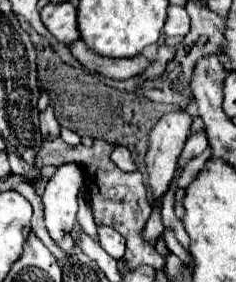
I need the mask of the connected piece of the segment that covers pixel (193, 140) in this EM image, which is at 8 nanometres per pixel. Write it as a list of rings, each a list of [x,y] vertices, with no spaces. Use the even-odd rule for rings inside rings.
[[[199,132],[199,134],[191,134],[185,142],[185,148],[179,156],[179,166],[177,166],[177,172],[183,172],[183,168],[187,166],[187,162],[195,156],[199,156],[203,150],[207,148],[207,136],[205,132]]]

